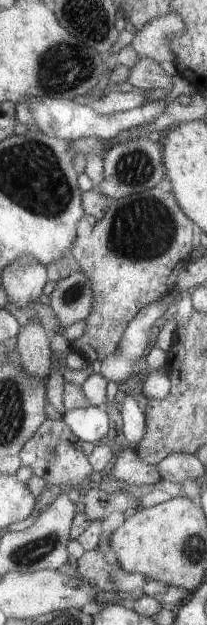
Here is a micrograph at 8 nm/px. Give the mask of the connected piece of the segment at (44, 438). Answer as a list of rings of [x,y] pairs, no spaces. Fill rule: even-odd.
[[[45,418],[42,425],[26,441],[22,450],[17,453],[22,465],[30,467],[32,475],[41,477],[46,487],[51,485],[81,485],[89,476],[91,469],[88,459],[81,452],[80,439],[61,420]]]

